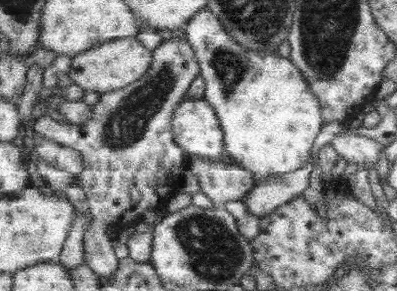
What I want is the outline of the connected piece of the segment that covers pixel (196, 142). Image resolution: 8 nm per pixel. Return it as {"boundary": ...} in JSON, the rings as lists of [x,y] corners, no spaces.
{"boundary":[[[187,99],[173,113],[176,141],[189,155],[219,160],[226,154],[224,129],[216,109],[205,99]]]}

